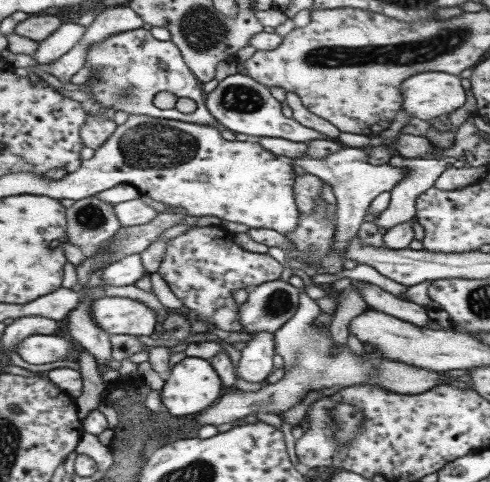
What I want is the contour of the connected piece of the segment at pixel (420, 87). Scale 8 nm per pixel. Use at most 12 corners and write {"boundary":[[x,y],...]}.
{"boundary":[[425,72],[400,87],[401,108],[423,121],[466,103],[459,75]]}

